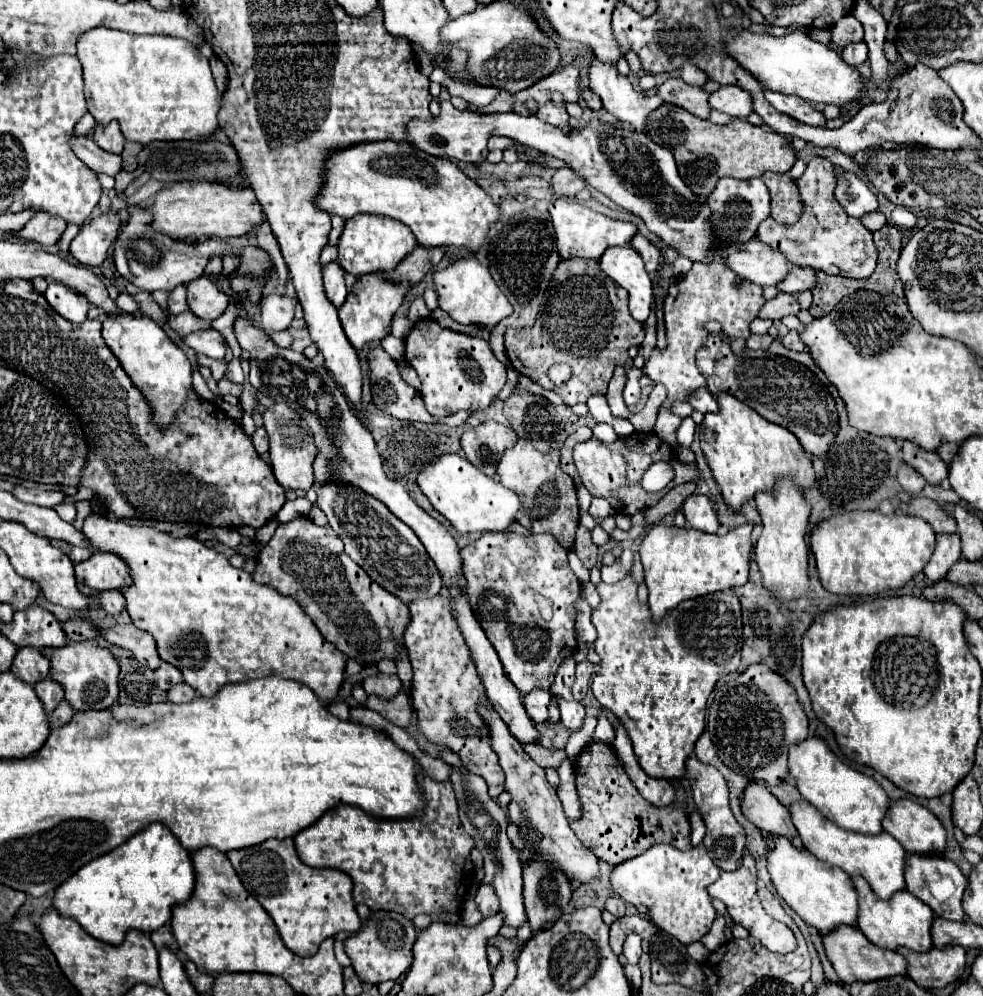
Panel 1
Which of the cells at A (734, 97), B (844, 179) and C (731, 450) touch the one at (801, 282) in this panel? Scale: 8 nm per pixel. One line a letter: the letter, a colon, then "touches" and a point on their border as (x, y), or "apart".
A: apart
B: apart
C: apart

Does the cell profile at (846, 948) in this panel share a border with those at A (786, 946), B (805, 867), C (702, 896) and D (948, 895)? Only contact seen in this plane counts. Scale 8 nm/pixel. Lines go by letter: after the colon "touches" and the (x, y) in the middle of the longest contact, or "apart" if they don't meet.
A: apart
B: touches (838, 925)
C: apart
D: apart

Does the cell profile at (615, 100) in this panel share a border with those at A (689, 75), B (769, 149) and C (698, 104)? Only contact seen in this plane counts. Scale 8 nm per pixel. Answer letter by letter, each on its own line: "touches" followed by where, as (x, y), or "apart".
A: apart
B: touches (649, 114)
C: touches (660, 97)

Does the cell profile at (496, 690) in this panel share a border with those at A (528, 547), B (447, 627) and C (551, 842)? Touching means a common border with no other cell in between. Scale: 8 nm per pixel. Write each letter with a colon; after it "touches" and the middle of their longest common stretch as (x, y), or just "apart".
A: touches (491, 645)
B: touches (468, 648)
C: touches (504, 722)

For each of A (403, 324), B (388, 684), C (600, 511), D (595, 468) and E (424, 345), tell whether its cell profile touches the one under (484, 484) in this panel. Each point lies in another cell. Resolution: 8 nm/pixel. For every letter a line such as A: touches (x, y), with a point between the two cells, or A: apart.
A: apart
B: apart
C: apart
D: apart
E: apart

